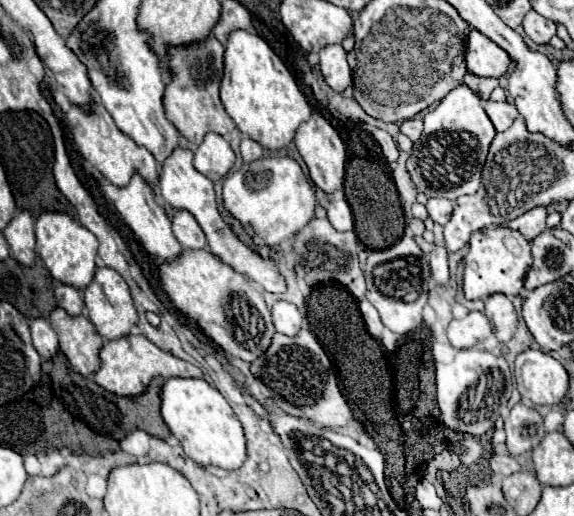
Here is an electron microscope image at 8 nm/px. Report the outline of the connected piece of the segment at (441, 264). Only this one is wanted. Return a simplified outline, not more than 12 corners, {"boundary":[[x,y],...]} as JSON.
{"boundary":[[435,245],[429,253],[437,283],[449,281],[447,249]]}

